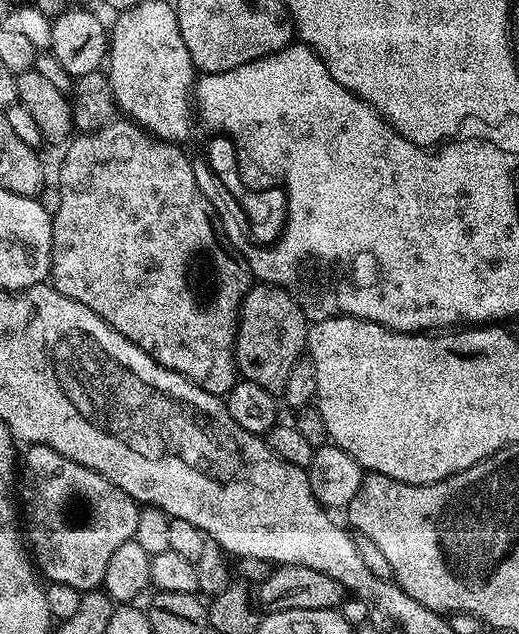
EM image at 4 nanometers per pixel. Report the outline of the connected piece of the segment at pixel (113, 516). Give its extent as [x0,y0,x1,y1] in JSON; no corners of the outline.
[17,445,140,592]

